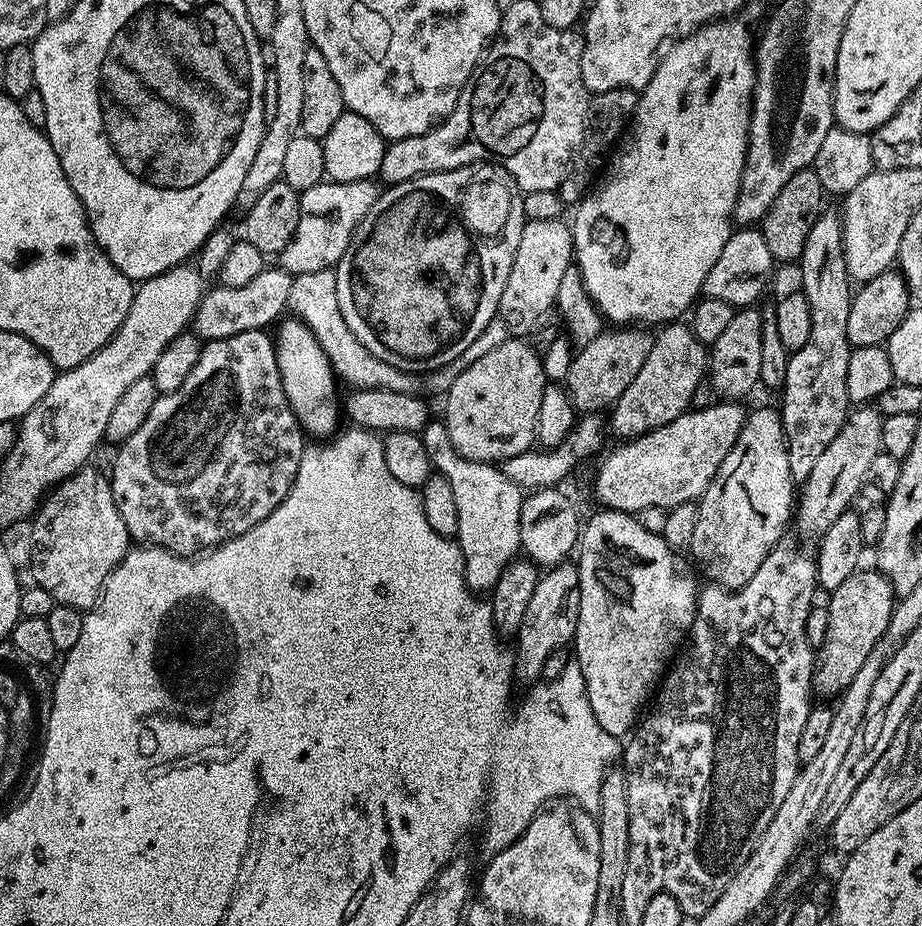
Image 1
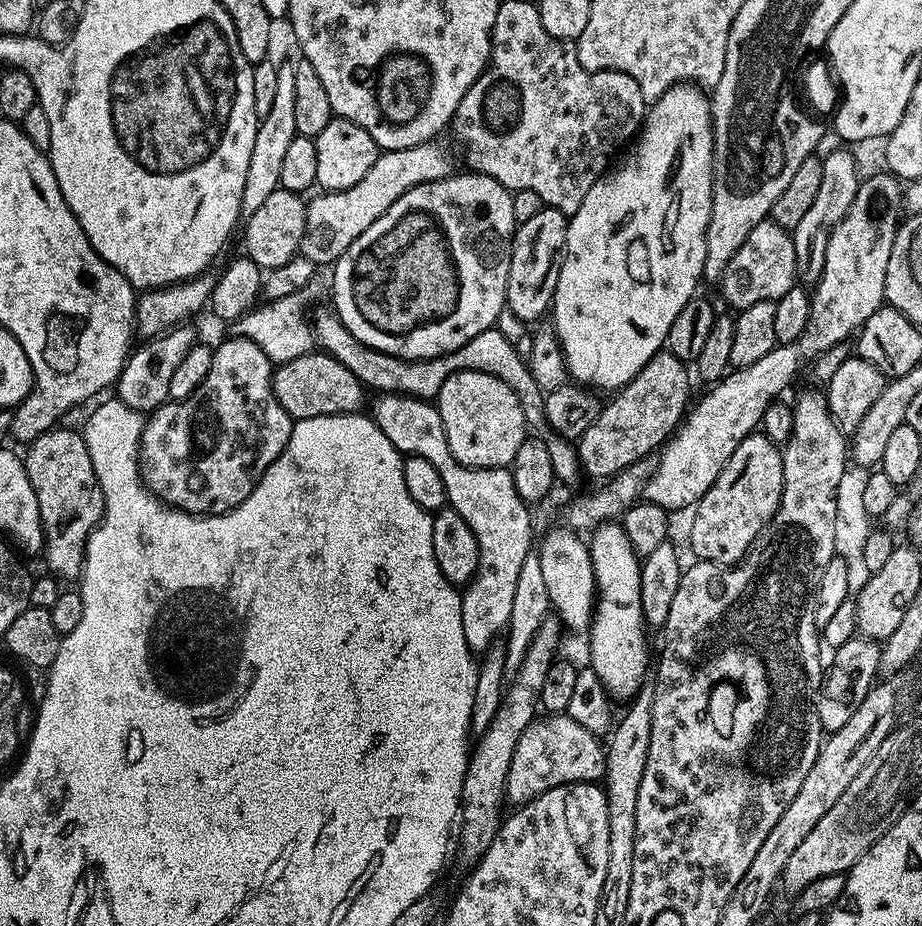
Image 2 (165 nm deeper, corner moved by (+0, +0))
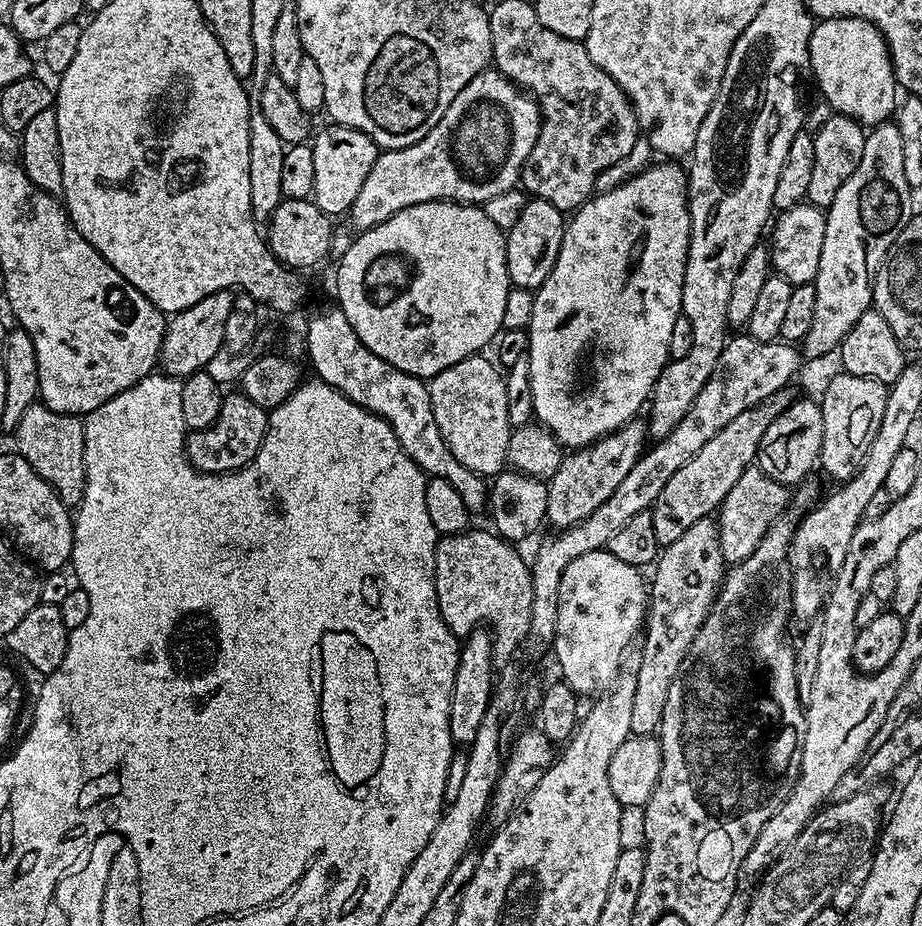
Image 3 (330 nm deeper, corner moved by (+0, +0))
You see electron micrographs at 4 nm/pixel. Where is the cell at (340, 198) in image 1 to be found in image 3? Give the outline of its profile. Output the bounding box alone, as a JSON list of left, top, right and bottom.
[350,70,533,228]

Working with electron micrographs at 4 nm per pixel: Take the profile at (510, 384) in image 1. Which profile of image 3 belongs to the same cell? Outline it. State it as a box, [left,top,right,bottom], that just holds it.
[427,354,513,478]

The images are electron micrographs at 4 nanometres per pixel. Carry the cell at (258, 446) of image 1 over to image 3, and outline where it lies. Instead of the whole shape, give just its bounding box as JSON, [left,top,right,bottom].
[184,390,268,472]

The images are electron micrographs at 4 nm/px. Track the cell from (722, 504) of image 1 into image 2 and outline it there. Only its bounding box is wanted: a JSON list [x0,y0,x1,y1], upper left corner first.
[688,430,783,566]

